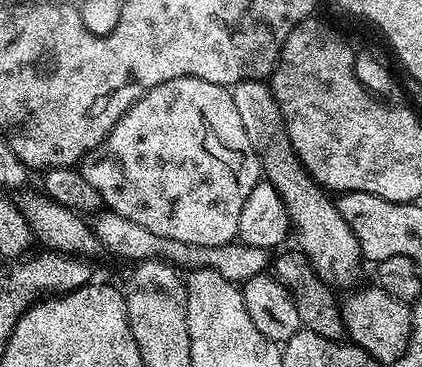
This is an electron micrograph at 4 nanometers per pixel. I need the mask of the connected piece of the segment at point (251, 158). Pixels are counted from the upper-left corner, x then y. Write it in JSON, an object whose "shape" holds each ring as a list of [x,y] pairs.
{"shape":[[[179,77],[171,81],[163,81],[163,85],[155,85],[142,99],[135,100],[131,109],[127,109],[127,113],[123,113],[120,121],[113,126],[109,136],[85,156],[79,170],[86,181],[98,191],[104,206],[108,210],[114,211],[119,217],[127,217],[127,221],[135,221],[135,225],[143,225],[143,229],[151,229],[151,233],[155,233],[159,237],[204,247],[218,247],[237,239],[239,213],[243,213],[247,193],[251,193],[251,189],[255,189],[255,185],[262,182],[263,179],[259,157],[247,138],[247,129],[243,129],[243,120],[235,110],[232,90],[195,77]]]}

